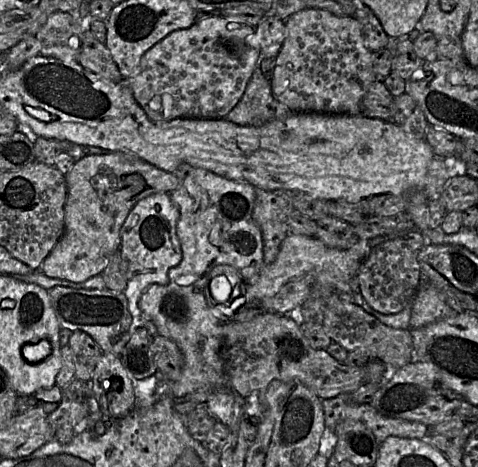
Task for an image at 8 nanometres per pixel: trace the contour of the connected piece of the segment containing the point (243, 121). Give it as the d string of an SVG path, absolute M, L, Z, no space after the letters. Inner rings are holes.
M260 52L255 70L242 98L225 117L226 120L236 125L259 127L273 120L284 119L291 114L291 111L279 102L272 93L270 80L263 74L260 68L263 57Z

